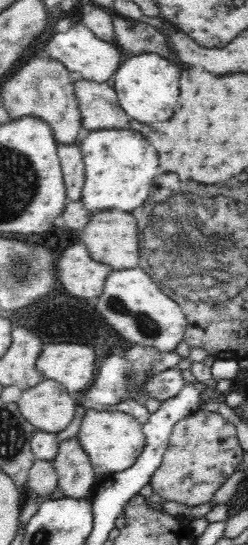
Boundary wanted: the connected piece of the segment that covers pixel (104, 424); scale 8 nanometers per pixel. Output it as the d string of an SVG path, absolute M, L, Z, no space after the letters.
M100 407L89 408L81 420L79 435L80 445L86 451L86 456L90 457L92 467L100 478L111 477L118 472L130 468L136 464L136 460L146 447L146 438L143 434L143 425L130 414L124 412L103 411Z

